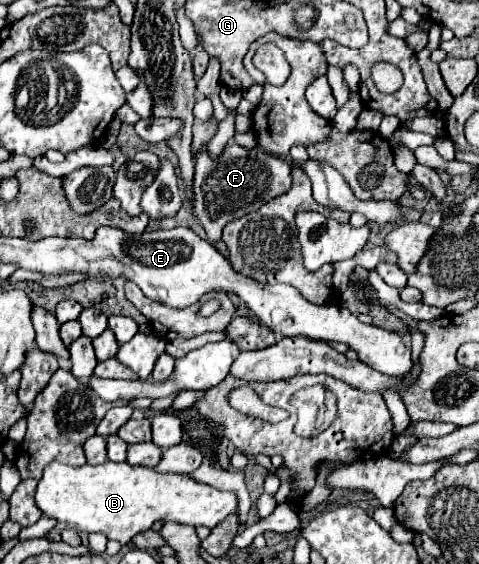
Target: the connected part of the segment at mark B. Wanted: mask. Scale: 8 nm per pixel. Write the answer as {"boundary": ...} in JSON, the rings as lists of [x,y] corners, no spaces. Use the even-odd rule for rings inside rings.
{"boundary":[[[52,462],[44,468],[44,474],[36,488],[36,504],[46,514],[56,518],[58,522],[70,524],[70,528],[80,532],[102,532],[108,540],[116,540],[120,544],[128,544],[132,536],[146,532],[154,526],[154,522],[178,522],[190,526],[218,526],[228,514],[238,508],[238,500],[232,492],[220,492],[208,484],[196,482],[190,476],[182,474],[160,474],[148,466],[130,466],[128,462],[104,462],[100,466],[66,466],[60,462]]]}

